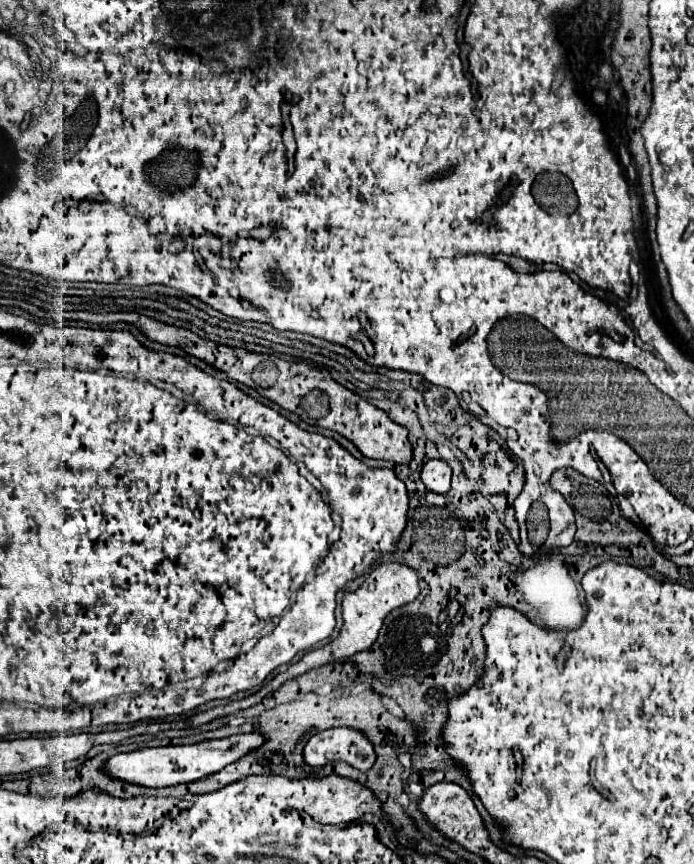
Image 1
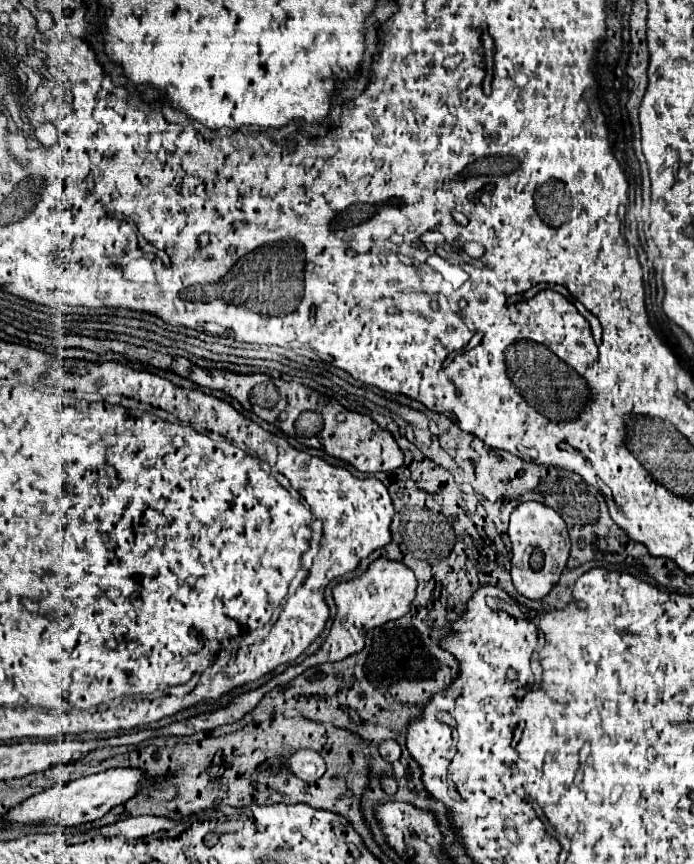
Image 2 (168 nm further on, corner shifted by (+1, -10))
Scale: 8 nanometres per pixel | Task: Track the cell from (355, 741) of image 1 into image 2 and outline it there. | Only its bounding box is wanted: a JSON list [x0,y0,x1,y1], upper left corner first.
[288,748,326,782]

